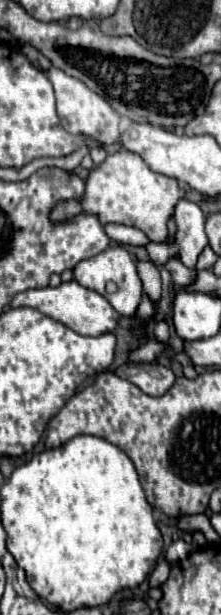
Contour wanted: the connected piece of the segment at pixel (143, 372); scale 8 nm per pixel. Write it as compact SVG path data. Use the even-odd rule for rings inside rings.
M125 364L115 374L133 382L149 396L163 396L175 382L175 374L161 364Z

